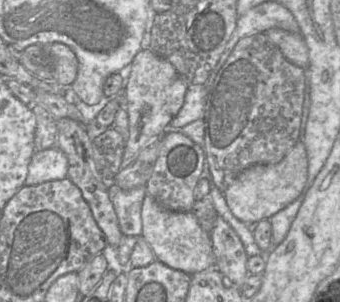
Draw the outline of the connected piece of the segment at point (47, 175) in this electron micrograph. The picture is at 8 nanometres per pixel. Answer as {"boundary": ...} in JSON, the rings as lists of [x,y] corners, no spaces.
{"boundary":[[[57,147],[35,152],[28,168],[25,186],[63,180],[68,176],[68,160]]]}

